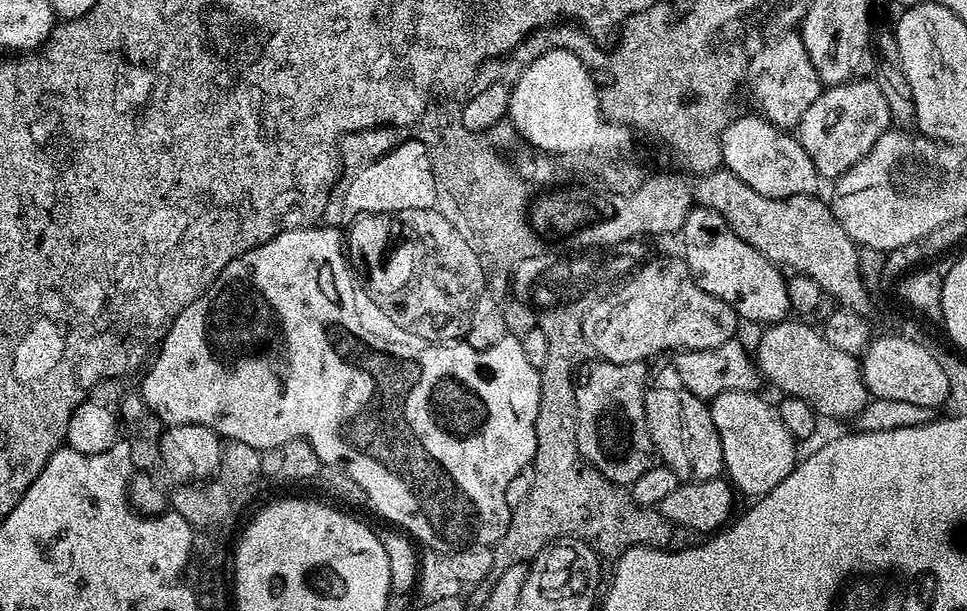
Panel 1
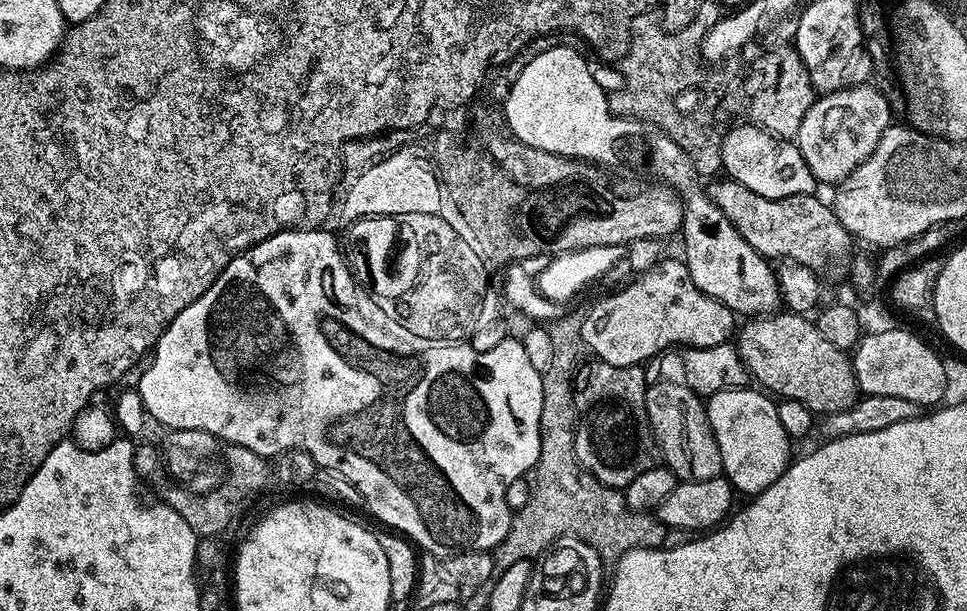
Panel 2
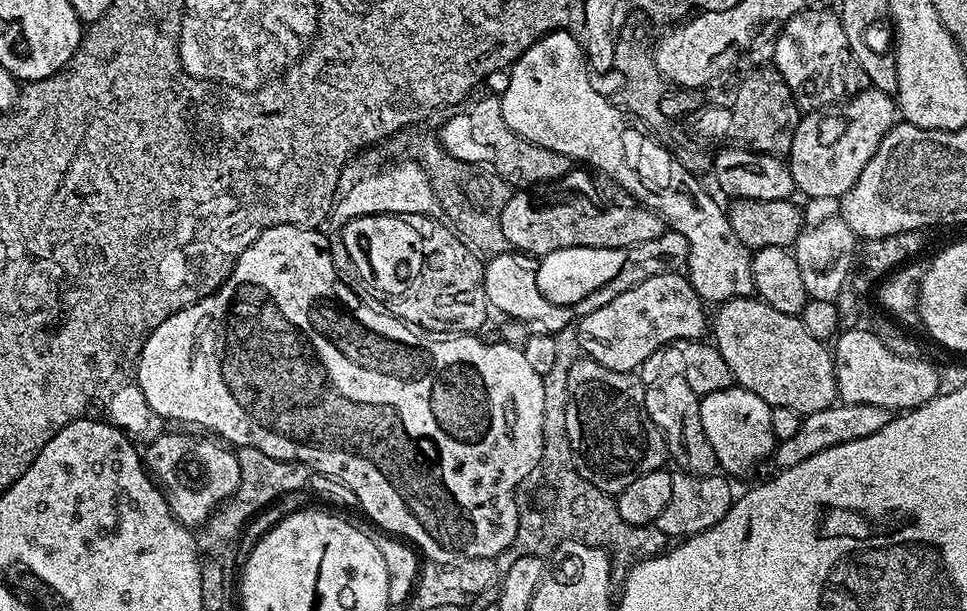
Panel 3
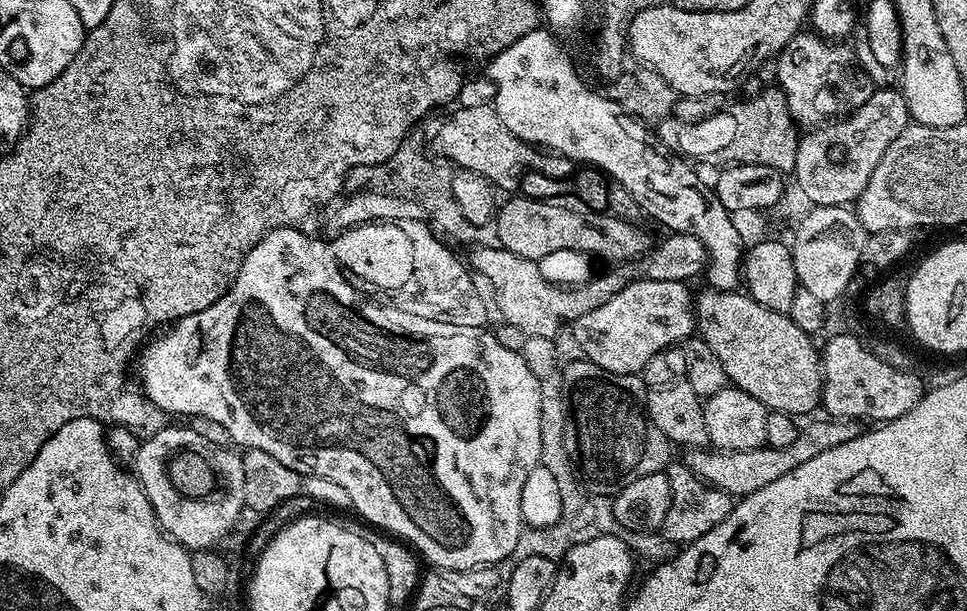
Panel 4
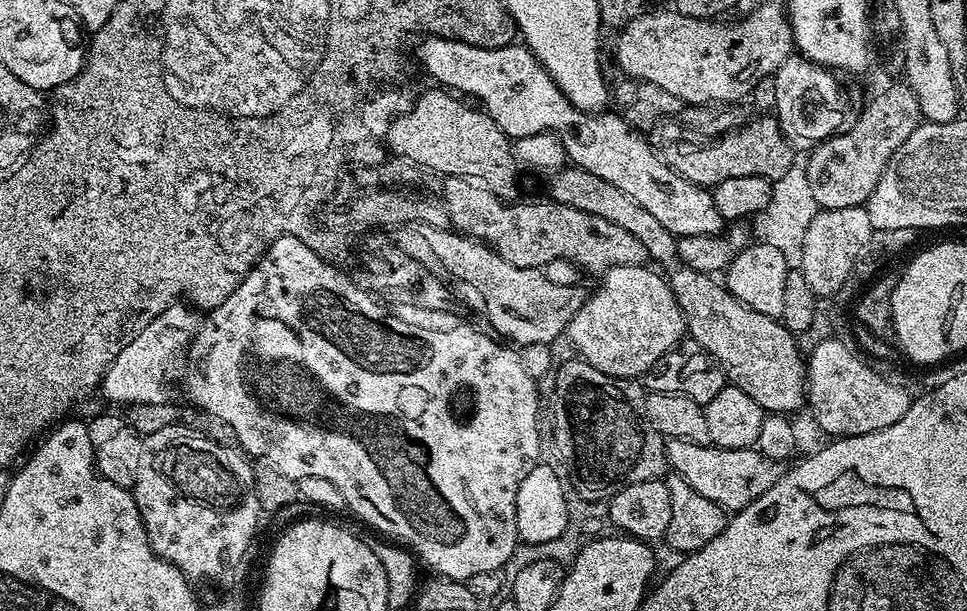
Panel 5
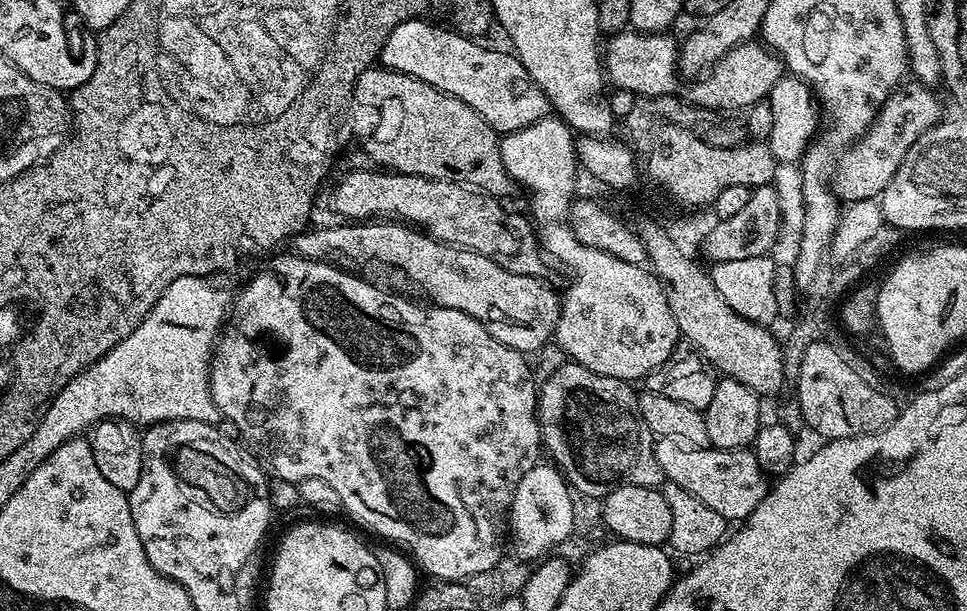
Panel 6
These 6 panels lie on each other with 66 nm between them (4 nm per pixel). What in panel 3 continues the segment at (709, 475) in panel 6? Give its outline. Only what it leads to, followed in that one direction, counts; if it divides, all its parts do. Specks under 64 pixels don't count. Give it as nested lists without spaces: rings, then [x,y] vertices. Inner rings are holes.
[[[837,402],[826,410],[812,412],[801,419],[793,436],[777,443],[774,453],[775,467],[781,469],[798,466],[798,462],[806,462],[806,458],[814,458],[814,454],[830,450],[830,446],[842,446],[846,442],[870,438],[870,434],[878,434],[878,430],[882,430],[882,426],[889,424],[893,418],[894,412],[891,408],[843,402]]]

